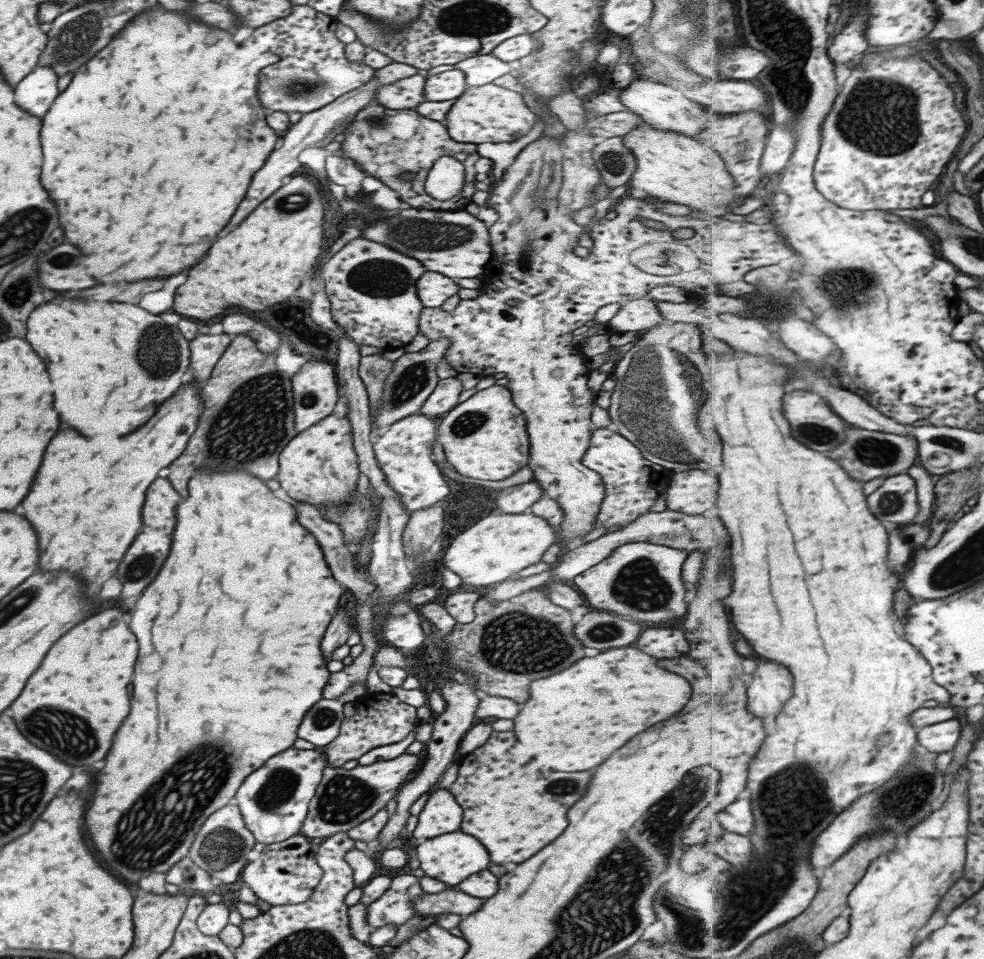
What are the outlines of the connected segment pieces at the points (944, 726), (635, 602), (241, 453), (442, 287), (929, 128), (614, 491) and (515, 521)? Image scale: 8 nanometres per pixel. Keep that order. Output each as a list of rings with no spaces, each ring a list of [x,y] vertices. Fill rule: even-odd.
[[[946,720],[931,726],[925,725],[918,732],[919,744],[932,753],[948,752],[953,750],[961,736],[961,722],[959,720]]]
[[[647,541],[627,542],[614,548],[595,566],[574,576],[572,582],[587,600],[586,604],[596,611],[606,611],[639,624],[663,624],[686,614],[688,601],[681,570],[688,559],[690,554],[683,549],[655,546]]]
[[[235,335],[231,337],[230,344],[225,348],[223,355],[215,364],[211,375],[201,385],[198,392],[202,408],[197,417],[197,428],[189,436],[189,442],[179,458],[167,466],[167,480],[173,490],[181,498],[187,496],[185,486],[187,478],[193,472],[227,472],[227,470],[243,470],[259,480],[275,478],[278,472],[278,456],[282,448],[296,435],[294,430],[294,414],[292,411],[292,388],[290,378],[278,372],[274,366],[276,354],[262,354],[247,336]]]
[[[425,272],[415,281],[415,290],[421,306],[435,308],[441,306],[449,296],[457,294],[457,286],[451,278],[439,272]]]
[[[885,52],[863,53],[861,64],[851,72],[851,75],[845,80],[842,91],[835,106],[823,122],[822,148],[818,156],[818,162],[814,168],[814,179],[818,187],[818,191],[827,199],[843,208],[851,208],[851,210],[861,211],[891,211],[896,212],[903,209],[919,208],[923,205],[923,195],[929,192],[931,186],[939,180],[939,176],[943,176],[943,168],[949,164],[949,160],[953,159],[953,152],[957,150],[957,146],[961,144],[961,140],[965,138],[967,132],[967,124],[963,120],[961,110],[957,108],[957,98],[955,98],[955,90],[949,86],[949,82],[941,76],[941,72],[937,72],[929,62],[919,60],[919,56],[915,58],[894,58],[891,54]]]
[[[606,428],[591,430],[589,448],[583,452],[581,462],[586,468],[599,474],[605,496],[599,504],[593,528],[618,525],[619,528],[632,523],[639,515],[649,511],[649,507],[662,495],[666,495],[668,481],[672,476],[669,470],[649,462],[638,452],[638,448],[617,432]]]
[[[530,512],[485,516],[451,540],[443,554],[443,566],[475,590],[512,578],[516,572],[541,560],[548,546],[557,543],[556,528]]]

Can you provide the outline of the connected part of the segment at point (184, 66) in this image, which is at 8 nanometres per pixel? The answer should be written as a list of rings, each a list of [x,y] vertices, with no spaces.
[[[153,8],[151,12],[141,12],[139,16],[135,16],[135,20],[127,24],[127,28],[119,32],[119,36],[115,36],[115,40],[111,40],[107,48],[97,52],[97,56],[93,56],[89,64],[85,64],[83,68],[77,68],[67,88],[53,100],[53,104],[41,118],[39,140],[43,150],[43,166],[41,166],[39,182],[41,182],[41,188],[45,188],[49,200],[55,202],[57,220],[59,220],[59,228],[63,230],[63,236],[65,238],[69,236],[69,244],[73,244],[81,252],[81,256],[105,254],[105,252],[117,250],[117,268],[113,270],[111,284],[119,284],[123,280],[139,282],[139,280],[153,280],[153,278],[169,278],[183,272],[185,268],[195,266],[199,258],[205,256],[217,232],[229,222],[233,210],[243,200],[243,194],[247,192],[247,186],[251,182],[249,178],[253,176],[253,172],[261,168],[261,164],[265,162],[265,158],[269,156],[269,152],[276,144],[278,137],[265,122],[268,111],[261,108],[255,94],[257,90],[255,72],[259,72],[263,64],[271,64],[271,60],[275,60],[275,56],[261,54],[255,62],[247,64],[241,58],[241,48],[231,42],[229,32],[191,22],[183,14],[179,16],[179,12]]]

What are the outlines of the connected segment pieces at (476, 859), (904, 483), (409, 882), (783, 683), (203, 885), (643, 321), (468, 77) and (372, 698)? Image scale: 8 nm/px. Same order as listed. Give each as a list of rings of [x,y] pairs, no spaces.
[[[451,832],[445,836],[439,835],[427,839],[419,844],[412,853],[419,861],[419,868],[423,870],[424,876],[445,882],[445,884],[451,884],[451,886],[459,884],[461,880],[465,880],[467,876],[471,876],[479,870],[485,870],[489,864],[485,848],[473,836],[467,836],[461,832]]]
[[[908,473],[887,477],[883,484],[867,497],[871,512],[886,525],[911,524],[919,514],[917,480]]]
[[[395,876],[390,880],[388,890],[367,905],[367,924],[375,929],[387,923],[403,924],[408,918],[417,916],[413,910],[413,897],[421,894],[415,876]]]
[[[762,658],[761,660],[757,660],[759,665],[755,672],[749,674],[748,708],[759,718],[771,714],[777,716],[777,712],[783,710],[783,704],[793,695],[794,676],[787,665]]]
[[[183,858],[177,864],[173,864],[164,878],[167,883],[175,885],[179,889],[205,892],[215,889],[205,873],[189,858]]]
[[[645,296],[622,304],[608,320],[606,326],[612,333],[645,332],[646,329],[657,325],[661,319],[655,301]]]
[[[487,53],[465,58],[452,64],[451,68],[463,72],[466,84],[472,87],[490,83],[503,74],[512,73],[514,66],[515,63],[510,64]]]
[[[366,691],[361,696],[356,696],[353,699],[353,706],[355,709],[354,714],[349,717],[343,717],[338,730],[338,735],[332,741],[329,741],[329,743],[320,748],[329,767],[340,767],[344,762],[347,762],[347,760],[355,760],[372,748],[399,742],[419,724],[417,716],[415,715],[416,708],[399,701],[397,697],[390,693],[371,693]]]

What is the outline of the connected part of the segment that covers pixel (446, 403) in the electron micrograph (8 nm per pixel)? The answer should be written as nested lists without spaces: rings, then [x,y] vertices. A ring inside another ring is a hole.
[[[457,377],[439,379],[418,413],[429,418],[443,416],[456,406],[457,397],[461,391],[461,381]]]

